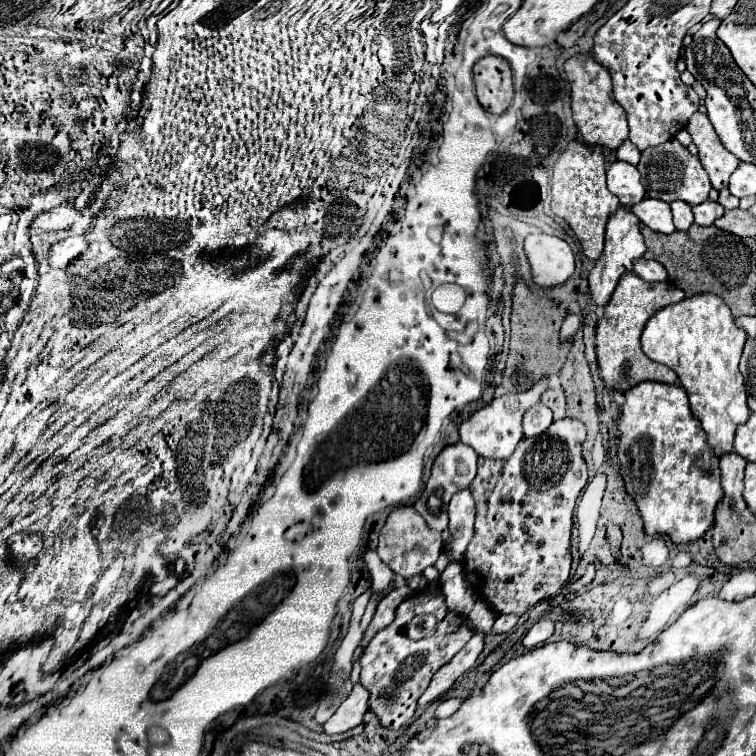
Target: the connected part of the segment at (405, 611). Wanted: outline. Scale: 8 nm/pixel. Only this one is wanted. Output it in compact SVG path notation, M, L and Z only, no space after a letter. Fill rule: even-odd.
M436 589L434 595L428 591L416 591L414 595L404 599L396 607L396 619L374 635L360 659L360 681L370 691L368 707L372 713L378 715L380 725L384 725L386 729L400 729L402 725L406 725L412 719L416 703L424 689L430 685L434 673L468 643L468 637L472 637L472 633L474 631L466 617L448 611L442 589ZM418 613L434 613L438 619L438 627L434 635L422 641L412 641L406 637L406 625Z

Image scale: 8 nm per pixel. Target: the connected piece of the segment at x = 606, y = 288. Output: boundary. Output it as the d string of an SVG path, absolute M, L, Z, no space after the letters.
M620 207L606 225L606 243L604 243L604 251L600 255L600 259L596 261L594 269L588 275L588 287L590 287L590 297L592 303L596 307L596 313L600 313L604 309L604 305L610 301L618 279L626 273L632 271L632 263L634 259L640 259L646 251L644 245L644 237L638 229L638 219L634 217L634 213L630 213L630 207Z

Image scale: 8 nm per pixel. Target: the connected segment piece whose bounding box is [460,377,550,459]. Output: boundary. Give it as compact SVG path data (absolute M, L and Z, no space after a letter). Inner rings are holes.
M542 377L528 391L494 397L488 405L474 411L466 421L462 421L462 425L460 425L460 441L464 445L472 447L482 457L492 457L492 459L510 457L512 451L516 449L518 441L524 437L524 433L522 433L522 415L524 415L524 411L540 401L540 395L548 389L548 385L550 385L550 377Z

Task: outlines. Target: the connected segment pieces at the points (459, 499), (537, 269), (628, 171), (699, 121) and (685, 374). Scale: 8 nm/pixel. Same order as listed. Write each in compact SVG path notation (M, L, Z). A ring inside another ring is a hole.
M468 489L458 491L448 505L448 529L450 529L450 541L442 555L436 561L438 571L442 573L452 561L462 563L466 547L474 535L474 499Z
M546 233L528 235L524 239L524 253L532 269L532 279L538 287L558 287L574 273L574 253L560 237Z
M616 161L608 169L608 189L620 199L622 205L634 205L644 197L638 169L624 161Z
M696 111L690 117L686 131L692 135L692 141L698 147L698 157L710 175L712 187L716 191L724 189L728 185L728 177L740 161L722 145L720 137L716 137L716 131L712 129L712 123L706 115Z
M708 293L682 299L680 303L656 311L642 333L642 351L652 361L676 371L680 385L688 393L690 411L700 421L706 441L716 455L732 451L734 431L750 415L744 377L738 369L744 341L746 333L734 325L728 305Z

